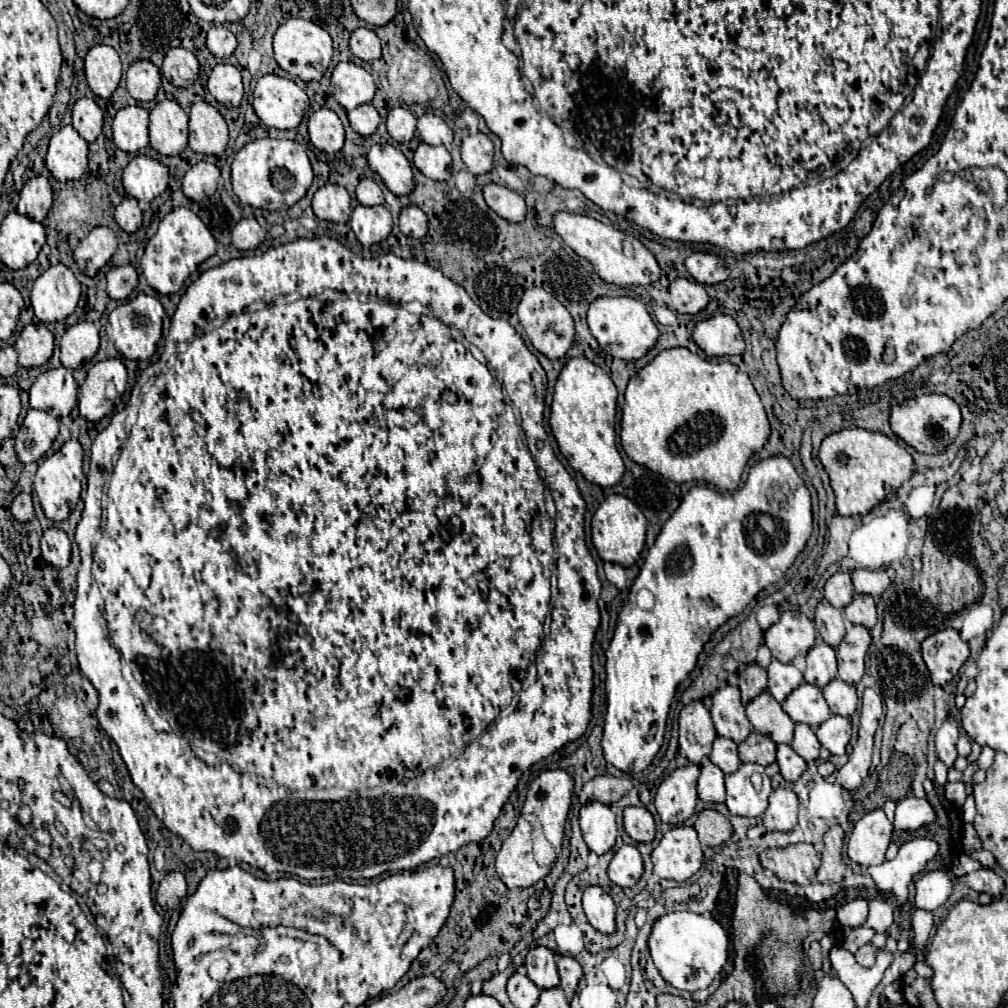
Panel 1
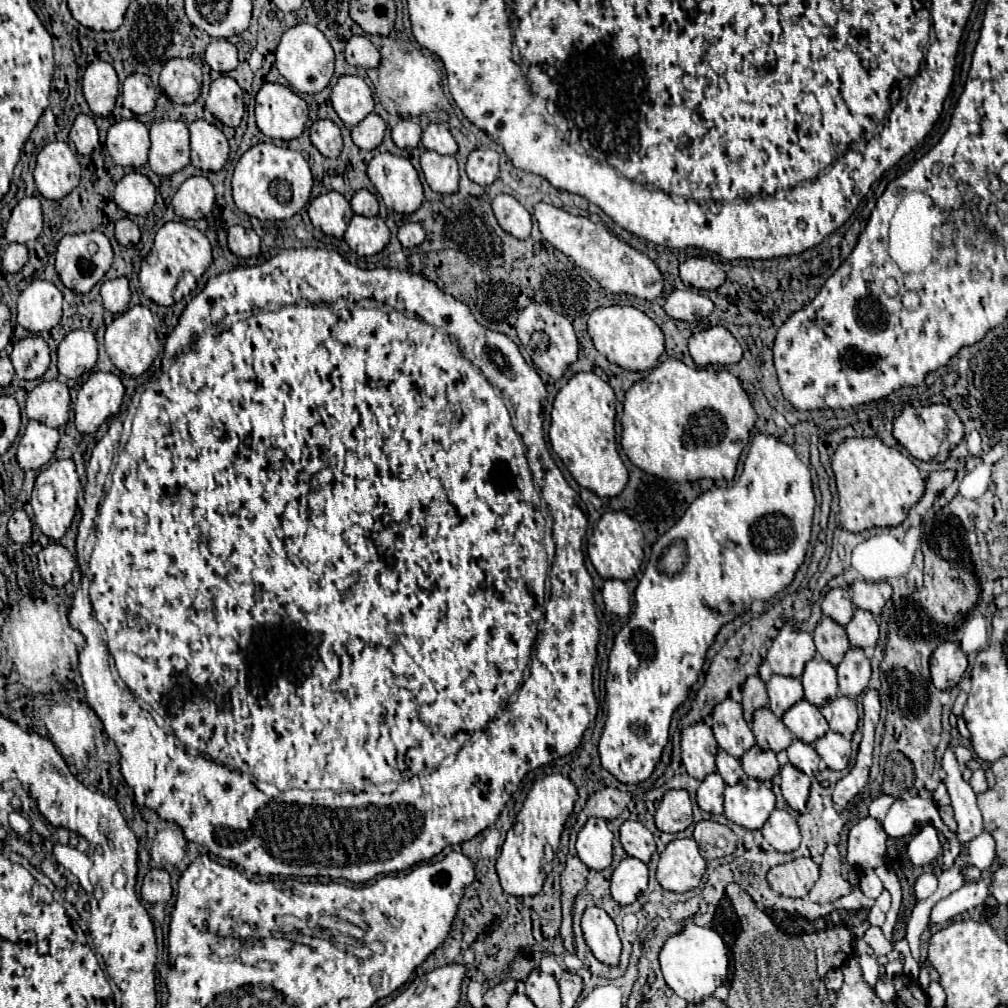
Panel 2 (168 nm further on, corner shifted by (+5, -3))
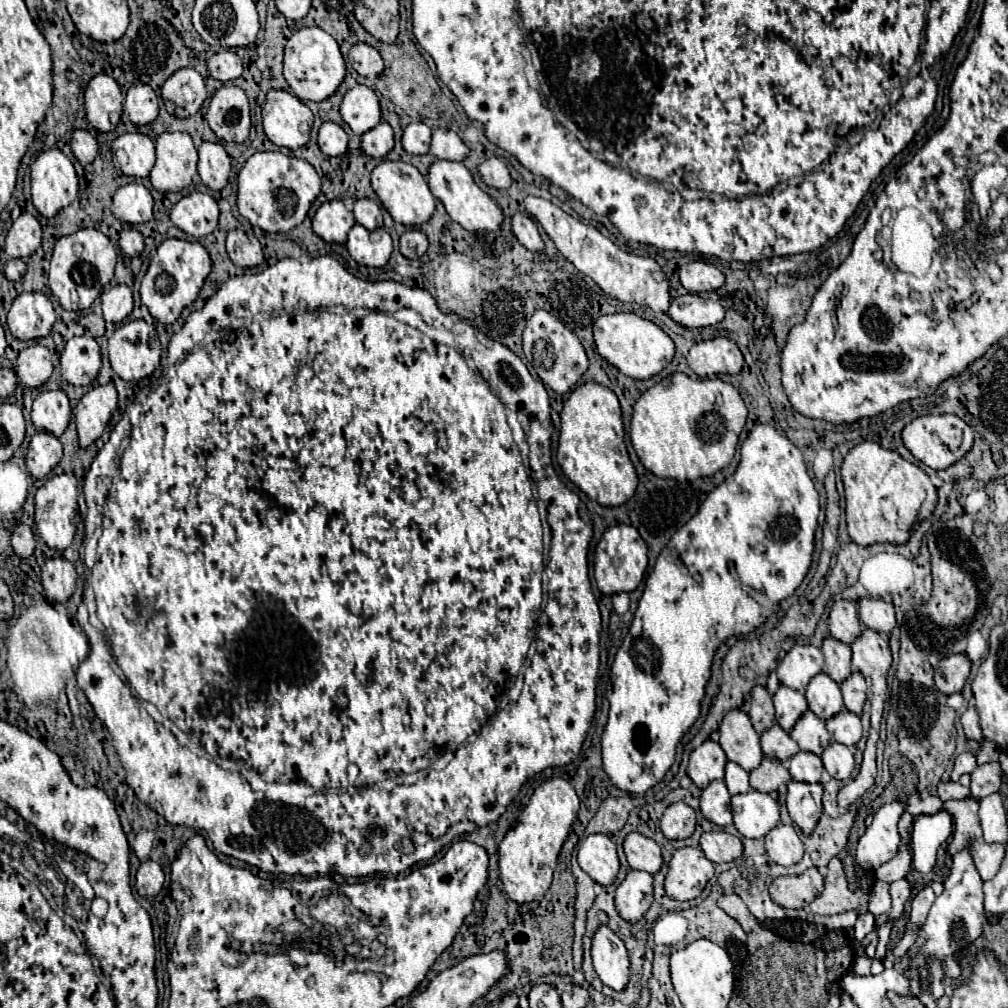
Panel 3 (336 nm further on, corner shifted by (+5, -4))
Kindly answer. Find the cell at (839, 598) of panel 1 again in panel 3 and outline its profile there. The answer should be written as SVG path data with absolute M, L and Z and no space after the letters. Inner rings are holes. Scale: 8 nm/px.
M836 600L832 610L830 610L830 636L844 642L852 644L860 634L860 620L856 612L856 602L850 600Z

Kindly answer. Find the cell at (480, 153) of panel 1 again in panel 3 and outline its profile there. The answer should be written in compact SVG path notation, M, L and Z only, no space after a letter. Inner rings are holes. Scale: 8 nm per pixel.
M492 156L492 158L484 160L484 162L478 166L478 170L480 170L482 180L484 180L484 182L486 182L490 188L506 190L506 188L510 188L510 184L512 184L510 172L508 172L506 162L504 162L502 158Z

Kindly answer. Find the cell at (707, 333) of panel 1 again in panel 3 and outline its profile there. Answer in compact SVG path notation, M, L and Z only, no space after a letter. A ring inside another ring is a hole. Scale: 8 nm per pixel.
M712 338L708 342L698 342L690 348L688 366L700 378L712 378L718 374L736 376L744 366L744 356L732 340Z

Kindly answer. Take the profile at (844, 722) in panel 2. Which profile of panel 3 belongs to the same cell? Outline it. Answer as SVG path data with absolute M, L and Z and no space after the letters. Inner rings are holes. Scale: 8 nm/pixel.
M842 710L838 716L826 722L826 728L834 742L844 746L856 746L862 738L862 724L860 718L848 710Z

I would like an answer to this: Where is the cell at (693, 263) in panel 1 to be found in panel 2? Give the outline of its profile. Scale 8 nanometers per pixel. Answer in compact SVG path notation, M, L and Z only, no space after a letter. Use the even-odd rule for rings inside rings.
M692 257L680 265L680 279L694 289L718 289L726 275L714 261Z

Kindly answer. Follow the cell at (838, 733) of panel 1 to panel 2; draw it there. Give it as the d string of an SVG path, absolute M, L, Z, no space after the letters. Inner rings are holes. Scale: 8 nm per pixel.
M826 731L826 735L822 735L814 743L814 749L824 759L824 763L828 765L828 769L842 771L842 769L848 767L852 749L850 749L850 741L844 735L834 733L834 731Z

